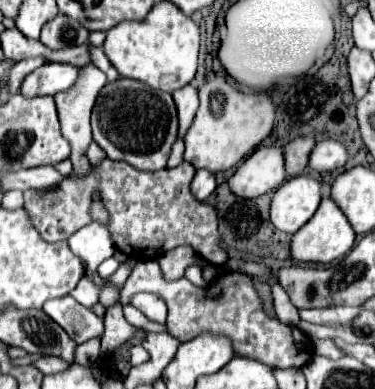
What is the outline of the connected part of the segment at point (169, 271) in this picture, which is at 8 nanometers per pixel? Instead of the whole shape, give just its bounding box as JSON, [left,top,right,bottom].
[159,246,203,280]

